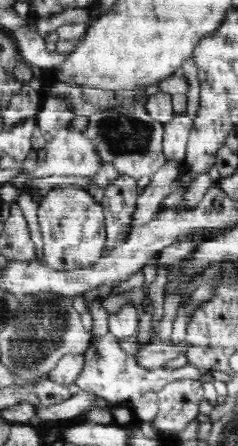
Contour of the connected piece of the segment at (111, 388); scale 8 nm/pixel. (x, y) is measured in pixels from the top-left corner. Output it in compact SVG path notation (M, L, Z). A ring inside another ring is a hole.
M107 333L103 339L99 339L99 343L91 344L83 355L83 365L75 379L73 389L78 392L92 394L95 397L101 396L112 405L134 400L141 392L148 389L157 389L159 391L166 383L174 379L203 379L204 373L212 371L211 368L203 368L201 364L193 364L193 362L176 369L143 367L143 365L137 364L135 358L126 355L121 350L118 339L110 333Z

